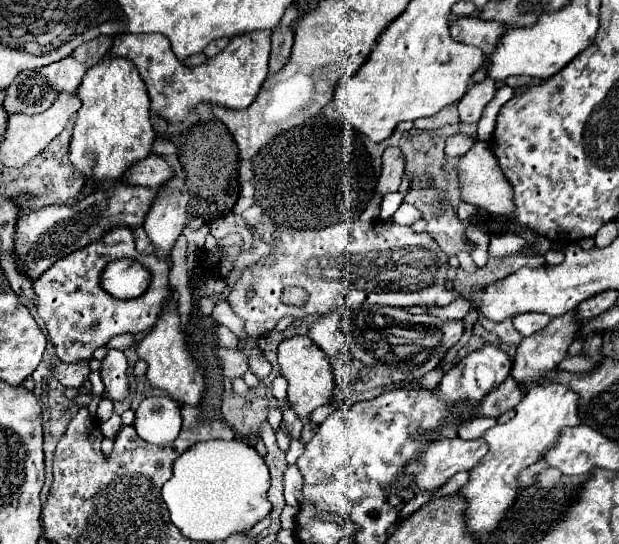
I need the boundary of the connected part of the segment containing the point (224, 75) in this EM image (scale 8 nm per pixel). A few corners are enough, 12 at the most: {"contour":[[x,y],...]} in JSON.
{"contour":[[270,30],[232,38],[206,64],[176,60],[162,34],[120,34],[110,56],[138,68],[170,124],[202,102],[248,108]]}

